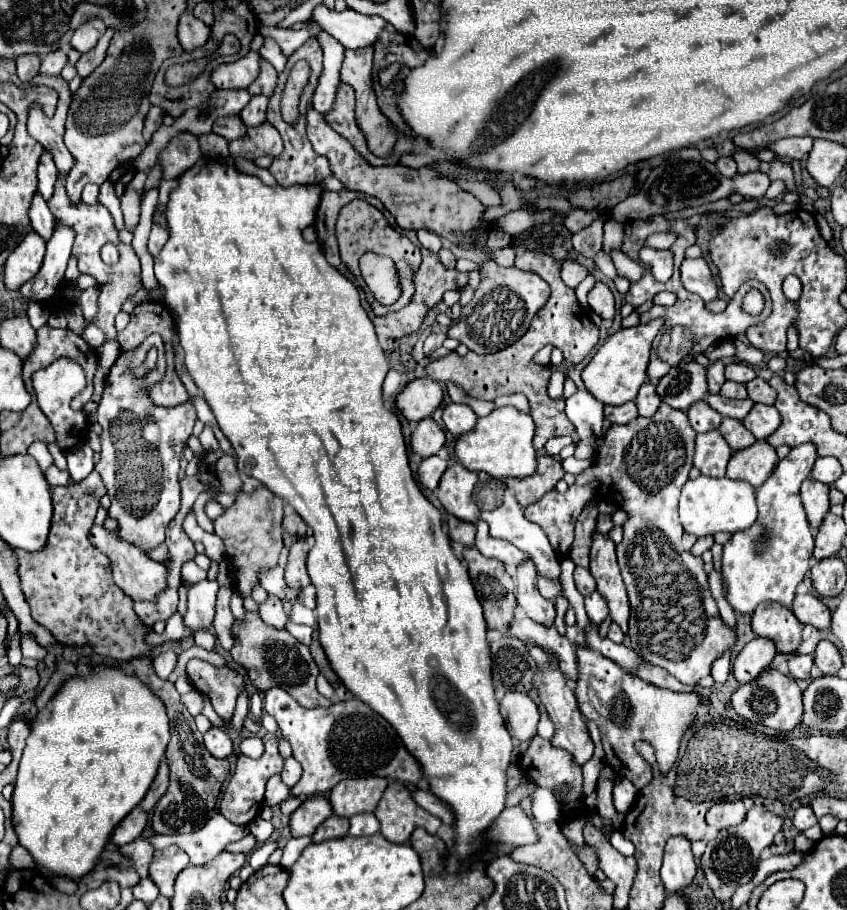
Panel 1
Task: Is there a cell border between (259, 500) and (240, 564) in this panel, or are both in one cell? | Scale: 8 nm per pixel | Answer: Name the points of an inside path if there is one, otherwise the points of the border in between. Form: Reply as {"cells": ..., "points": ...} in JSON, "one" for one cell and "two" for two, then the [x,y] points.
{"cells":"one","points":[[249,563]]}

